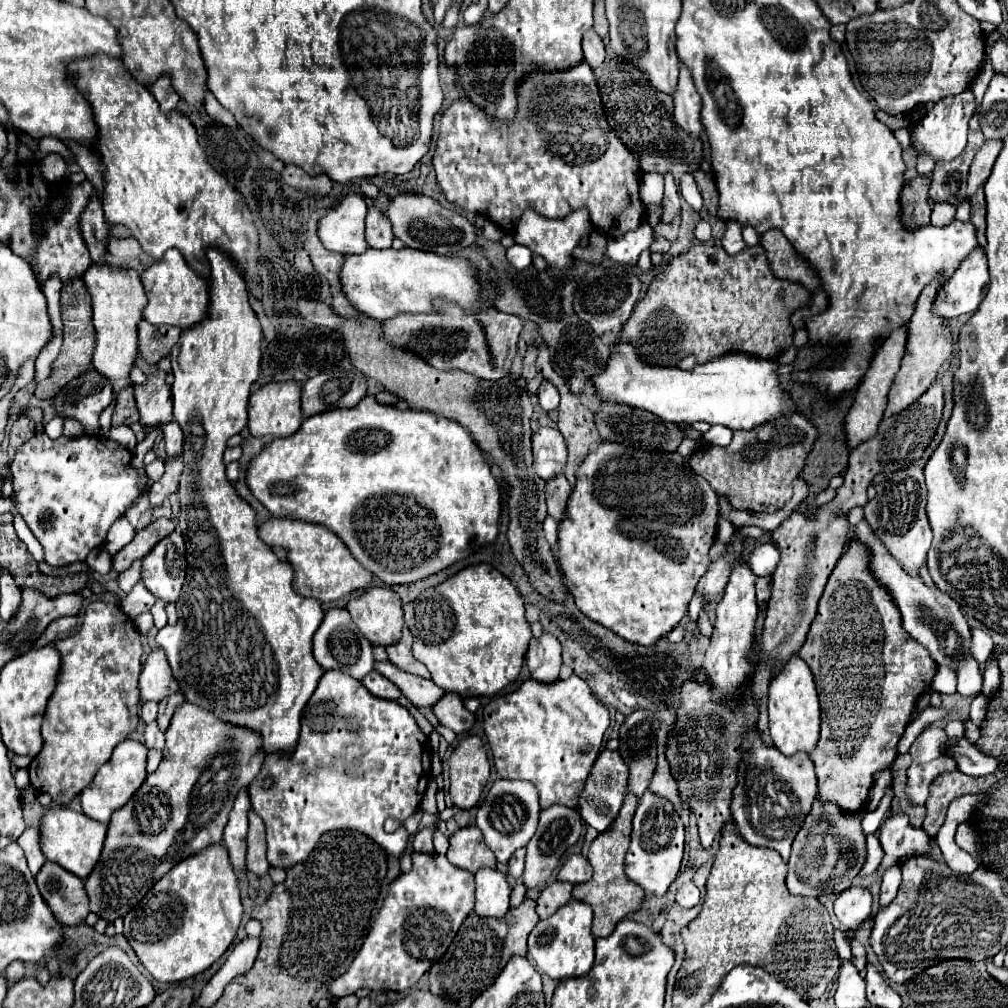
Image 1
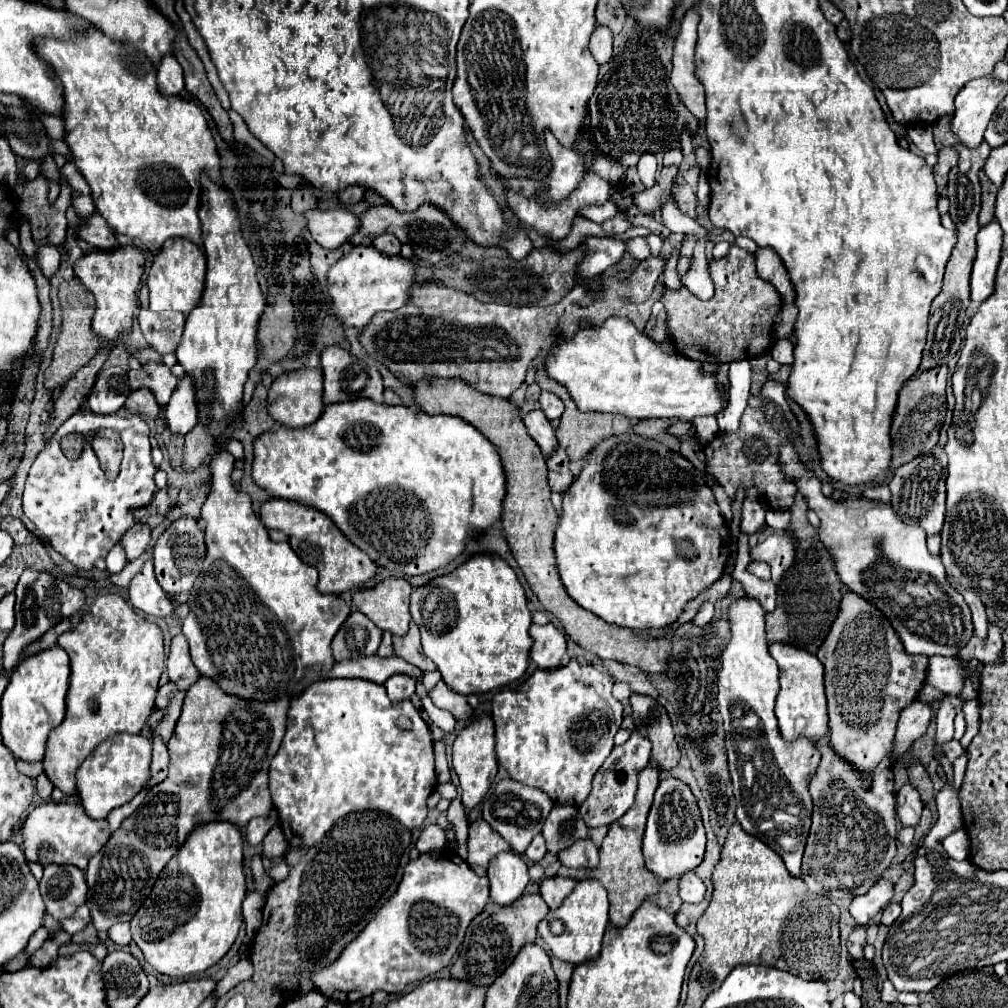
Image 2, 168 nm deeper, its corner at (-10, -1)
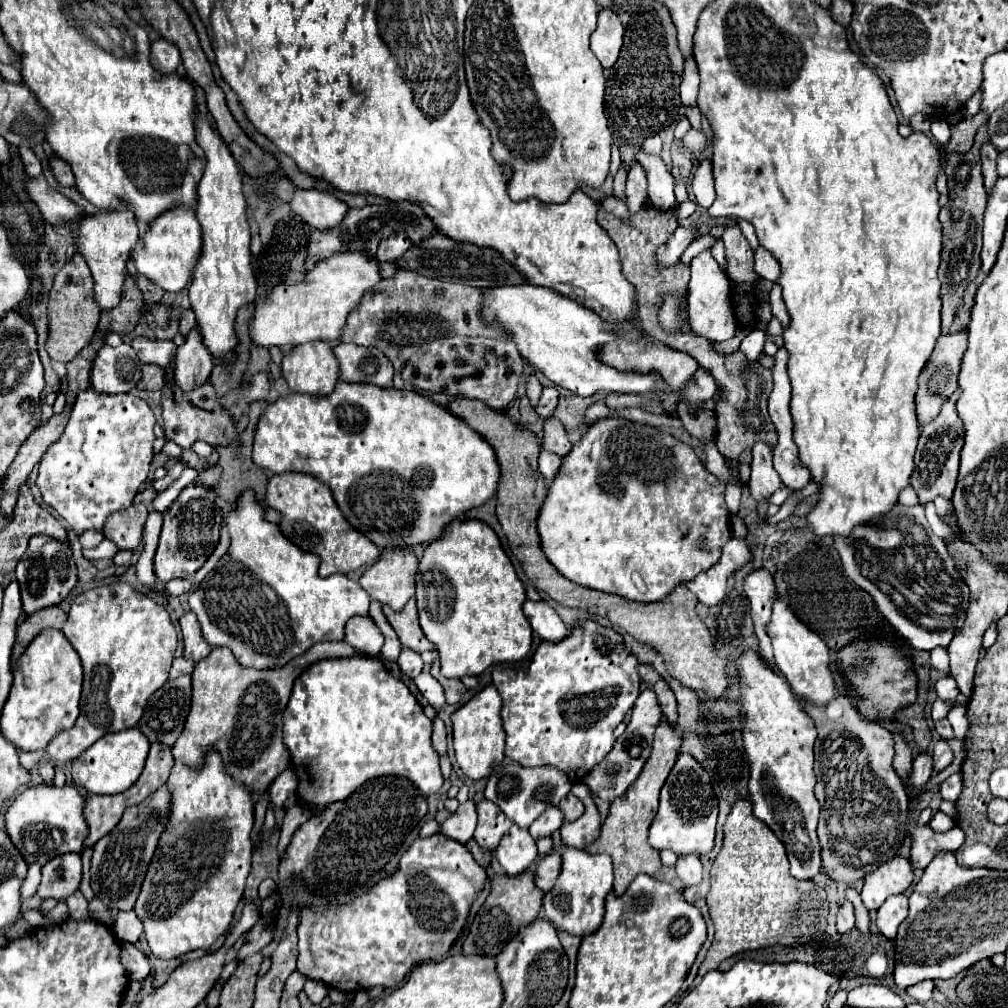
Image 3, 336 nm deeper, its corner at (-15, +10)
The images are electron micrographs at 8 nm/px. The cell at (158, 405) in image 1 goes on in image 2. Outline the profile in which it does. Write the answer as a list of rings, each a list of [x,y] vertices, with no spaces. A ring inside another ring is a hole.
[[[147,362],[139,370],[131,370],[131,376],[135,378],[135,382],[141,382],[141,386],[149,388],[161,406],[169,402],[173,390],[177,388],[177,378],[165,364]]]

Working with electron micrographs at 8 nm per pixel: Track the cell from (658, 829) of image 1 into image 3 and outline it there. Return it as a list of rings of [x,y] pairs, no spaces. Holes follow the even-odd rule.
[[[678,755],[662,791],[660,807],[650,825],[650,845],[656,851],[670,849],[676,855],[704,855],[714,847],[714,829],[718,817],[718,799],[710,787],[710,777],[692,755]]]

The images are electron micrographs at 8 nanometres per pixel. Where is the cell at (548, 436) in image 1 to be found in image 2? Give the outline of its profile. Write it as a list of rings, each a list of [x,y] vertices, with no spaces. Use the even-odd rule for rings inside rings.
[[[531,410],[525,418],[523,418],[529,436],[539,444],[539,448],[543,450],[545,456],[549,456],[555,446],[557,446],[557,438],[555,438],[555,430],[551,426],[551,422],[545,418],[545,414],[541,410]]]

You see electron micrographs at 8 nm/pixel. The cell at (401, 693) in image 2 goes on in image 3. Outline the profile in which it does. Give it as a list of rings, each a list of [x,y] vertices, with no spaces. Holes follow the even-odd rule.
[[[402,649],[400,657],[398,657],[398,665],[400,665],[400,669],[402,669],[402,675],[414,679],[416,675],[420,675],[420,671],[422,671],[422,667],[424,667],[424,661],[422,661],[420,653]]]

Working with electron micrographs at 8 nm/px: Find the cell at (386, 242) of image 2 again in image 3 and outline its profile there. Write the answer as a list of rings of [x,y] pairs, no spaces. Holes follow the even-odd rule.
[[[402,231],[392,233],[390,237],[386,237],[386,239],[380,243],[376,257],[378,257],[380,261],[396,261],[396,259],[400,259],[400,257],[406,253],[406,249],[408,249],[410,245],[412,245],[412,243],[408,243],[408,235],[404,235]]]

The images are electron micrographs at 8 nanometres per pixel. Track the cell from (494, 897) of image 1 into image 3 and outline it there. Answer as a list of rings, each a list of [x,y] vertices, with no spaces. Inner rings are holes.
[[[512,827],[496,849],[496,859],[508,877],[524,873],[536,857],[536,841],[528,835],[528,829],[522,827]]]

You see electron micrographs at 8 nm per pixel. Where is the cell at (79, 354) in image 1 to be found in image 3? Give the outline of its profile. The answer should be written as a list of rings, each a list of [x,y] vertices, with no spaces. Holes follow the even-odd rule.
[[[76,253],[56,275],[54,287],[50,291],[50,337],[46,343],[46,351],[50,359],[68,363],[72,361],[94,337],[100,317],[100,307],[94,301],[94,279],[92,273],[80,253]]]

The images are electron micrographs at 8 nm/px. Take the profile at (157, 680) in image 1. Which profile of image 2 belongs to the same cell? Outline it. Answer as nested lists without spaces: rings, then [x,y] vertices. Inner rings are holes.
[[[177,634],[171,640],[171,652],[169,652],[169,660],[167,660],[167,672],[169,672],[169,680],[175,682],[179,690],[187,690],[201,676],[195,670],[193,662],[191,662],[191,654],[187,650],[187,638],[183,634]]]

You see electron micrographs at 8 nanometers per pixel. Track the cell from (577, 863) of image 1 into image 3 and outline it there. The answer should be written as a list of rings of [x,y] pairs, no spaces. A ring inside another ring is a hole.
[[[576,783],[570,793],[576,795],[584,803],[586,811],[580,819],[576,819],[572,823],[564,823],[560,827],[562,845],[564,847],[574,847],[574,849],[584,849],[600,837],[600,813],[594,805],[590,789],[584,783]]]

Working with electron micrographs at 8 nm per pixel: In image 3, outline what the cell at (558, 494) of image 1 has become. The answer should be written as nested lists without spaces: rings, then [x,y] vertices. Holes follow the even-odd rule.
[[[550,417],[544,425],[544,439],[542,439],[542,449],[544,451],[550,451],[550,453],[556,453],[560,459],[564,459],[570,449],[572,449],[572,443],[568,439],[568,433],[564,429],[564,425]]]

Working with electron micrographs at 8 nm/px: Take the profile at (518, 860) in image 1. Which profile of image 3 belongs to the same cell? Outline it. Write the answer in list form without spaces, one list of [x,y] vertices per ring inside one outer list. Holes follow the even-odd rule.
[[[550,807],[548,811],[544,811],[544,815],[540,815],[540,819],[536,819],[532,825],[530,825],[530,835],[534,839],[542,839],[542,837],[550,837],[554,831],[560,829],[562,825],[562,815],[560,815],[560,809],[558,807]]]

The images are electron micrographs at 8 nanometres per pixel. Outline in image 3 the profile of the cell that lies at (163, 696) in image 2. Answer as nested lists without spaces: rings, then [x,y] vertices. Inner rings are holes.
[[[180,657],[180,659],[174,659],[168,679],[176,679],[180,675],[190,675],[192,671],[194,671],[194,663],[188,661],[188,659],[184,659],[184,657]]]

